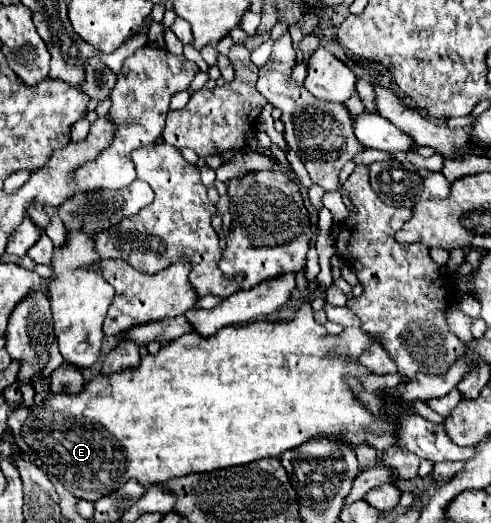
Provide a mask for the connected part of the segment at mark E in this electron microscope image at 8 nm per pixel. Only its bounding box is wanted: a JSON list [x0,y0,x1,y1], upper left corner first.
[22,302,402,502]

